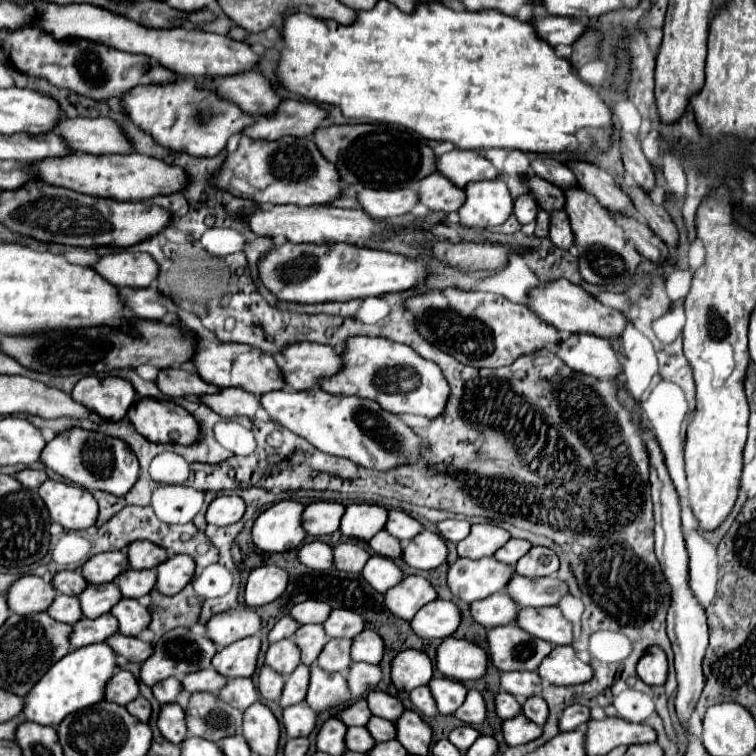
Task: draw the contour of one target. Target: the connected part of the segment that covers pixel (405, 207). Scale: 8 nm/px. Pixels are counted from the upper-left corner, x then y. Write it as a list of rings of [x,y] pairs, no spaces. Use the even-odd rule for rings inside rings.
[[[362,189],[358,191],[356,199],[372,219],[388,219],[404,215],[418,203],[418,195],[410,189],[396,189],[396,191]]]

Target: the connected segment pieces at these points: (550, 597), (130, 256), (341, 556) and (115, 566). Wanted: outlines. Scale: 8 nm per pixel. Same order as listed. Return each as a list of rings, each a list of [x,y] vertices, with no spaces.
[[[514,573],[510,585],[506,585],[506,593],[520,607],[546,607],[556,605],[568,593],[568,587],[554,577],[522,577]]]
[[[108,253],[92,267],[114,287],[148,287],[158,275],[158,265],[148,253]]]
[[[342,543],[332,551],[334,551],[334,569],[344,573],[360,573],[370,557],[370,553],[366,553],[354,543]]]
[[[122,551],[96,553],[82,565],[80,573],[88,583],[98,585],[98,583],[112,581],[126,567],[128,567],[128,559],[126,559],[126,553],[122,553]]]

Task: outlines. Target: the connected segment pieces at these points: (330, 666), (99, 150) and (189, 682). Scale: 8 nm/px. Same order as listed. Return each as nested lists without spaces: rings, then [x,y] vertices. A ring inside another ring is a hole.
[[[330,639],[326,647],[322,649],[322,655],[318,655],[316,663],[324,671],[348,671],[350,667],[350,639]]]
[[[62,117],[56,123],[54,129],[74,151],[78,153],[94,153],[94,155],[104,155],[104,153],[130,153],[132,147],[128,139],[120,133],[118,125],[112,119],[86,119],[86,117],[76,117],[76,119],[66,119]]]
[[[206,669],[206,671],[194,671],[190,675],[186,675],[182,679],[182,687],[188,693],[196,693],[196,691],[210,691],[216,693],[226,685],[226,677],[218,675],[214,669]]]

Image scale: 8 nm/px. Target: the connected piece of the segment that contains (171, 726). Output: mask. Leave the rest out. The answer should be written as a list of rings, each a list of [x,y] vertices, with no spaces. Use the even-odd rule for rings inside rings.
[[[166,703],[160,707],[158,713],[158,729],[164,735],[164,739],[170,739],[170,743],[180,743],[186,735],[186,723],[184,723],[184,709],[176,703]]]

